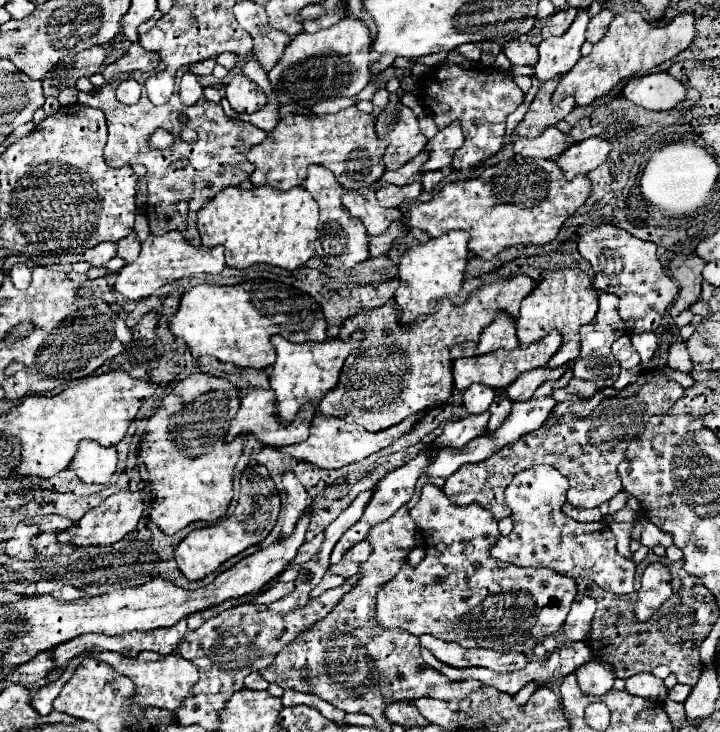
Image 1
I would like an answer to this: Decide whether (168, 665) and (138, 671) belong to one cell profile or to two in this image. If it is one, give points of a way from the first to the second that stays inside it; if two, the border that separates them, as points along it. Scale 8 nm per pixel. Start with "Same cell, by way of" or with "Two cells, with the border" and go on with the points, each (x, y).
Same cell, by way of (155, 681)

